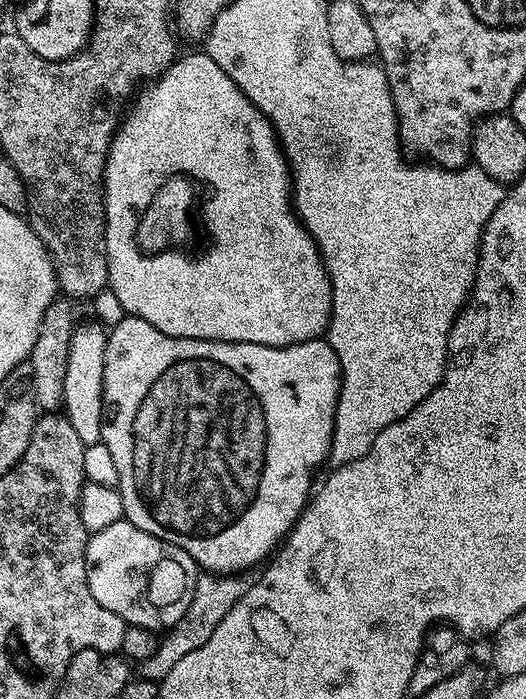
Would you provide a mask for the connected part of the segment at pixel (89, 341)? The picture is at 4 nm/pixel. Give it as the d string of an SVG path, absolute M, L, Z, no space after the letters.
M99 322L92 324L77 323L72 329L70 338L70 356L66 362L66 386L64 387L63 415L68 417L70 426L74 426L78 438L86 446L100 444L100 423L104 413L102 402L102 370L104 369L104 355L108 332L105 325Z

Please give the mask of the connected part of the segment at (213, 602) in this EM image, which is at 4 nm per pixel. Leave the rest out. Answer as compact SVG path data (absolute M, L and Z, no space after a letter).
M200 574L196 577L194 586L194 598L186 610L186 614L174 627L167 629L163 633L162 639L156 645L156 652L153 656L139 665L139 675L146 680L163 680L166 674L174 666L174 662L179 662L181 658L186 658L190 650L198 650L205 642L210 642L210 634L214 634L214 629L218 627L218 622L230 614L232 607L242 599L250 587L249 577L244 574Z

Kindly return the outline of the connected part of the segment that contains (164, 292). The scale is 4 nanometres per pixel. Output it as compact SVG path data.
M206 54L182 56L169 64L159 79L151 85L152 93L149 94L144 109L140 113L130 113L125 120L123 117L122 123L115 133L112 147L108 150L108 159L104 162L104 252L108 256L108 288L114 294L118 294L118 302L122 302L127 315L137 316L150 322L150 326L162 330L162 334L181 336L191 340L230 340L233 344L261 344L275 348L285 348L291 344L321 339L327 333L328 319L332 316L332 283L324 268L324 257L320 255L320 247L313 242L312 236L305 230L303 224L300 223L300 217L294 211L294 205L290 199L290 165L285 157L280 138L270 121L248 101L246 94L242 94L242 90L226 74L226 70L222 70L222 66L218 66L218 62L214 62Z

